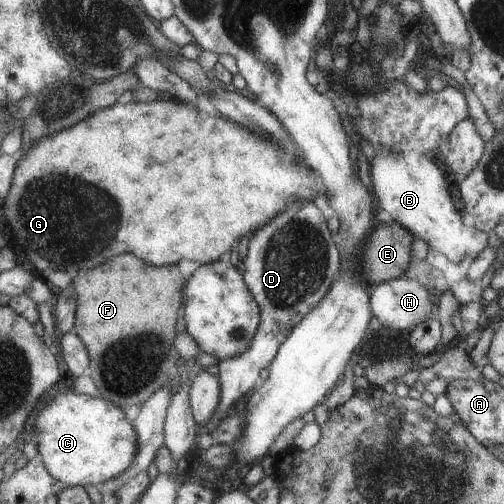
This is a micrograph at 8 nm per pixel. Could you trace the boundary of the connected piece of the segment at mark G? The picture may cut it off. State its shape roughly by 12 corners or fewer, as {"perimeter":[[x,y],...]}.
{"perimeter":[[175,98],[42,138],[1,212],[36,273],[217,260],[330,188]]}

